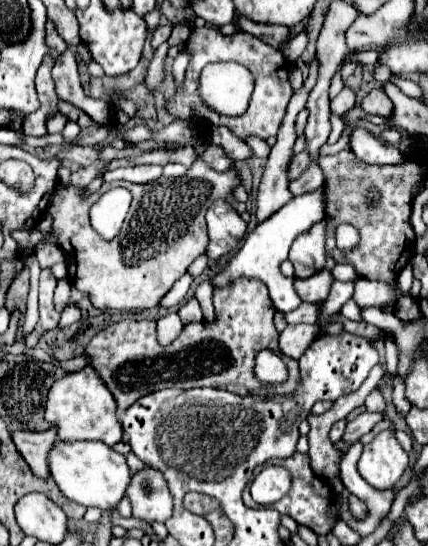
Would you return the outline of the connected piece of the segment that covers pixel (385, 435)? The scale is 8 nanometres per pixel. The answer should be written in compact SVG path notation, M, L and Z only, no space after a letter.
M394 428L378 432L372 442L364 446L358 462L360 476L376 490L394 488L408 468L408 454L398 444Z

